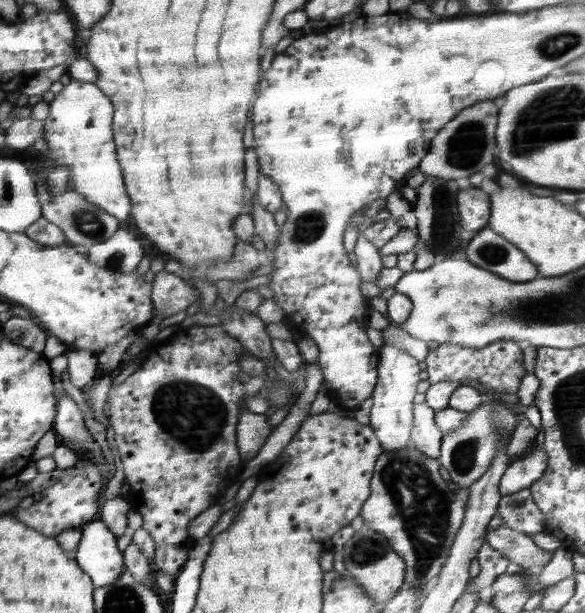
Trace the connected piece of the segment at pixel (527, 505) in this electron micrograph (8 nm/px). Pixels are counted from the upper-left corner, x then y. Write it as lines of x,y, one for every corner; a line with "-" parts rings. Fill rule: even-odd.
529,487
502,496
498,512
497,514
502,518
503,526
513,530
526,535
534,535
544,530
543,514
534,503

